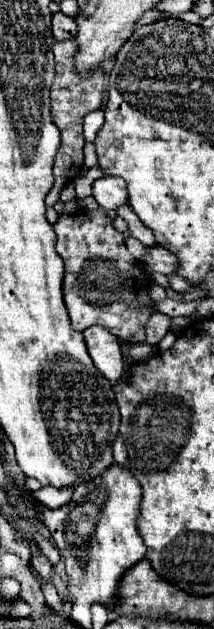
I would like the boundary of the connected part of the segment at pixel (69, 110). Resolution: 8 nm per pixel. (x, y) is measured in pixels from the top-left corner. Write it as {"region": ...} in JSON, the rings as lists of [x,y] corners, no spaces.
{"region":[[[76,41],[54,43],[52,51],[54,51],[54,59],[56,59],[56,77],[54,77],[54,83],[50,87],[52,121],[60,129],[62,143],[60,143],[60,149],[58,149],[56,161],[54,161],[54,185],[52,185],[52,189],[46,197],[46,203],[50,207],[58,201],[62,187],[66,183],[72,183],[80,173],[80,167],[84,163],[84,155],[82,155],[82,147],[84,147],[82,119],[90,111],[100,109],[102,95],[104,95],[104,71],[102,69],[94,69],[90,79],[82,79],[82,77],[78,77],[78,71],[74,71],[74,53],[78,53],[78,43]]]}

